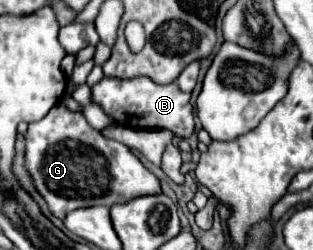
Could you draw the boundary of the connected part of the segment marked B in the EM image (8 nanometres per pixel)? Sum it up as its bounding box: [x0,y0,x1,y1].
[91,77,195,139]

